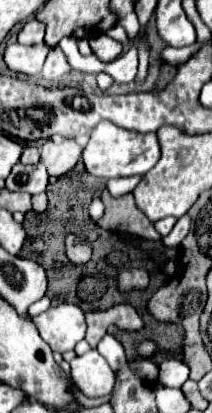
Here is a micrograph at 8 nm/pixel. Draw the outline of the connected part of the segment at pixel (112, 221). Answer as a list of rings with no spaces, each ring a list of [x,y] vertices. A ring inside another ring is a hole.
[[[103,191],[103,203],[105,203],[105,215],[97,221],[99,227],[119,233],[131,233],[139,235],[143,239],[161,239],[161,235],[155,231],[153,223],[145,217],[145,213],[135,205],[133,195],[125,197],[111,197],[107,191]]]

